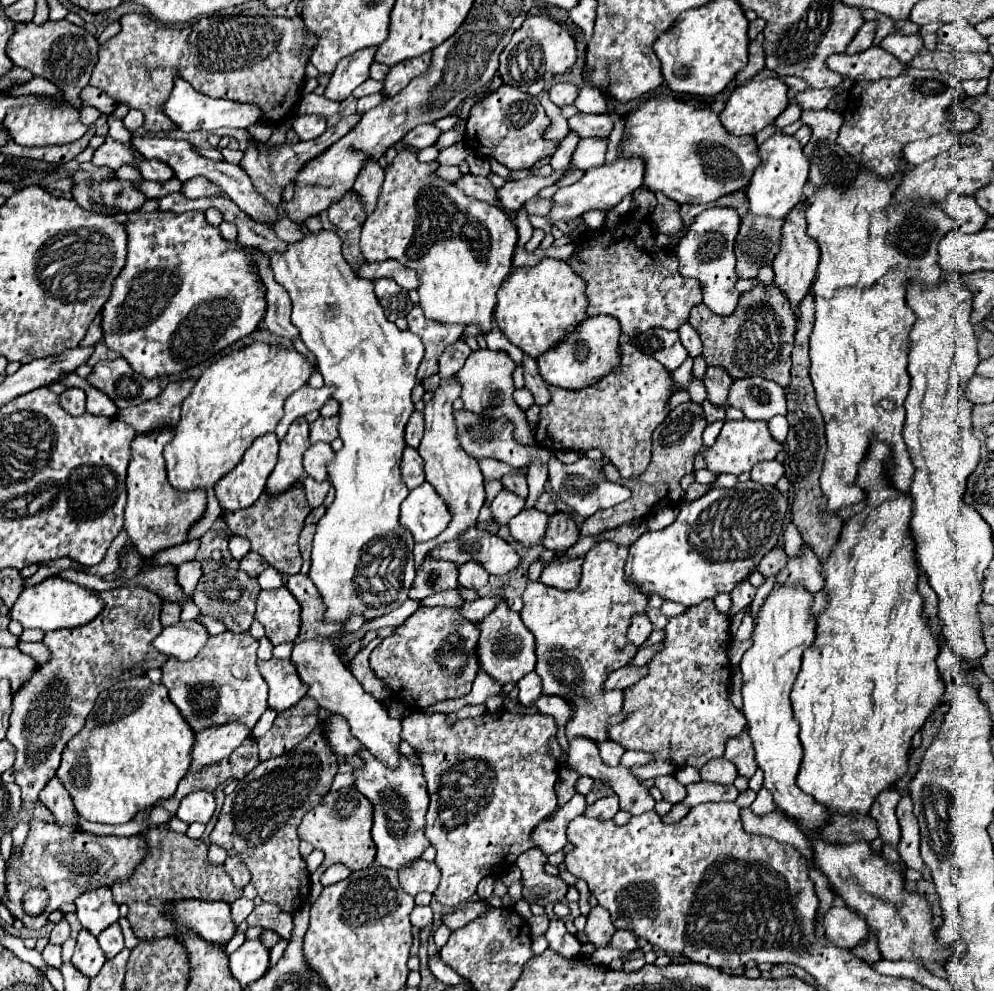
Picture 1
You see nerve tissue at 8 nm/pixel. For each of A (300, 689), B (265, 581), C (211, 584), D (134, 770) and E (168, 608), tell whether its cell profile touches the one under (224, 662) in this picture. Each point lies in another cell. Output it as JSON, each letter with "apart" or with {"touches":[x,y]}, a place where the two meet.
{"A":{"touches":[265,682]},"B":"apart","C":{"touches":[236,632]},"D":{"touches":[177,708]},"E":"apart"}

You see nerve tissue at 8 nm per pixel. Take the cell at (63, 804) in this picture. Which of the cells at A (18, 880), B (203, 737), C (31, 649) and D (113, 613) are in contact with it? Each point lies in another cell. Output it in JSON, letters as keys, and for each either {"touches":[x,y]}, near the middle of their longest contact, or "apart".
{"A":{"touches":[66,824]},"B":"apart","C":"apart","D":{"touches":[45,785]}}

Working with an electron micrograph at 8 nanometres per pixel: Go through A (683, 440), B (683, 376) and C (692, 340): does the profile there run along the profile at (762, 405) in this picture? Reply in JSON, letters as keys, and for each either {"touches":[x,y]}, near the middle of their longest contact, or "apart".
{"A":"apart","B":"apart","C":"apart"}

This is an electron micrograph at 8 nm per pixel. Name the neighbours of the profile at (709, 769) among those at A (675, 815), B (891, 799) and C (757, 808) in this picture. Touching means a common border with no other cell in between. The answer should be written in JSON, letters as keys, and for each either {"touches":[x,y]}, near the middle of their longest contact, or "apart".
{"A":"apart","B":"apart","C":"apart"}

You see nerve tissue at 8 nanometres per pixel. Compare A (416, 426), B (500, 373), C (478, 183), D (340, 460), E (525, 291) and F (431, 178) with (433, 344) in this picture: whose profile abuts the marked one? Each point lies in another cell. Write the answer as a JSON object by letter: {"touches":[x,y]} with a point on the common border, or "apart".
{"A":"apart","B":"apart","C":"apart","D":{"touches":[423,348]},"E":"apart","F":{"touches":[438,321]}}

